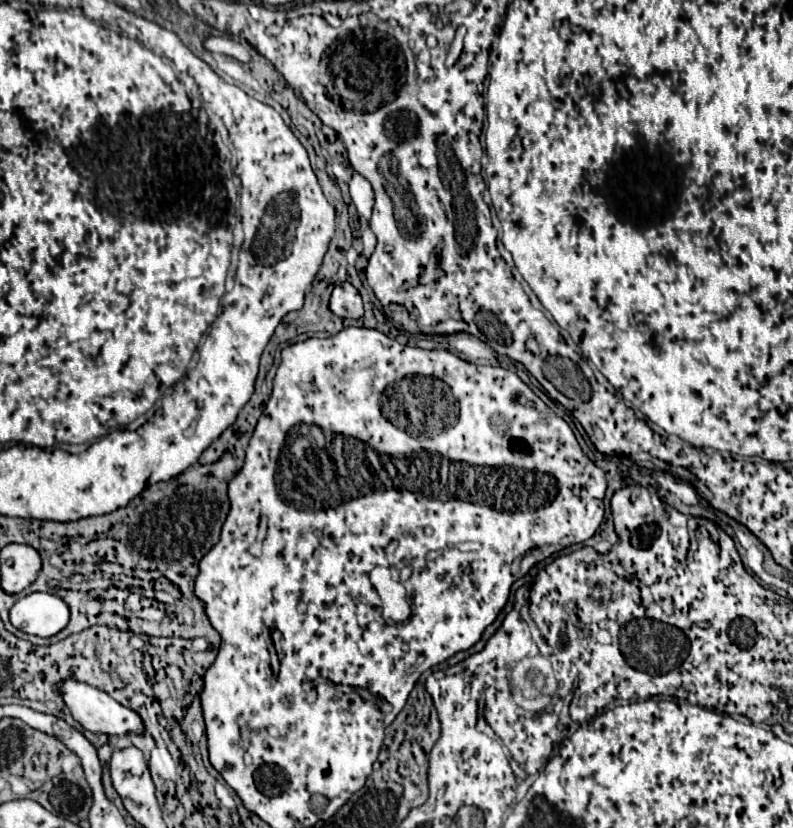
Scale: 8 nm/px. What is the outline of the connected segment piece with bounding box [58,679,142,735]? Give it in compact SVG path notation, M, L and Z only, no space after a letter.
M64 679L58 683L58 691L66 703L66 707L70 709L72 717L88 731L92 733L106 733L106 735L122 735L122 733L142 733L142 719L138 717L136 711L120 705L118 701L114 701L108 693L76 681L76 679Z

